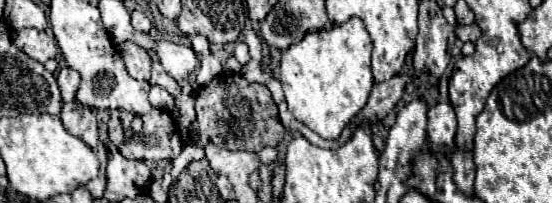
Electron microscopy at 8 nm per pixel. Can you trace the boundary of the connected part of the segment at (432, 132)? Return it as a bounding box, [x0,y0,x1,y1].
[427,103,457,147]

